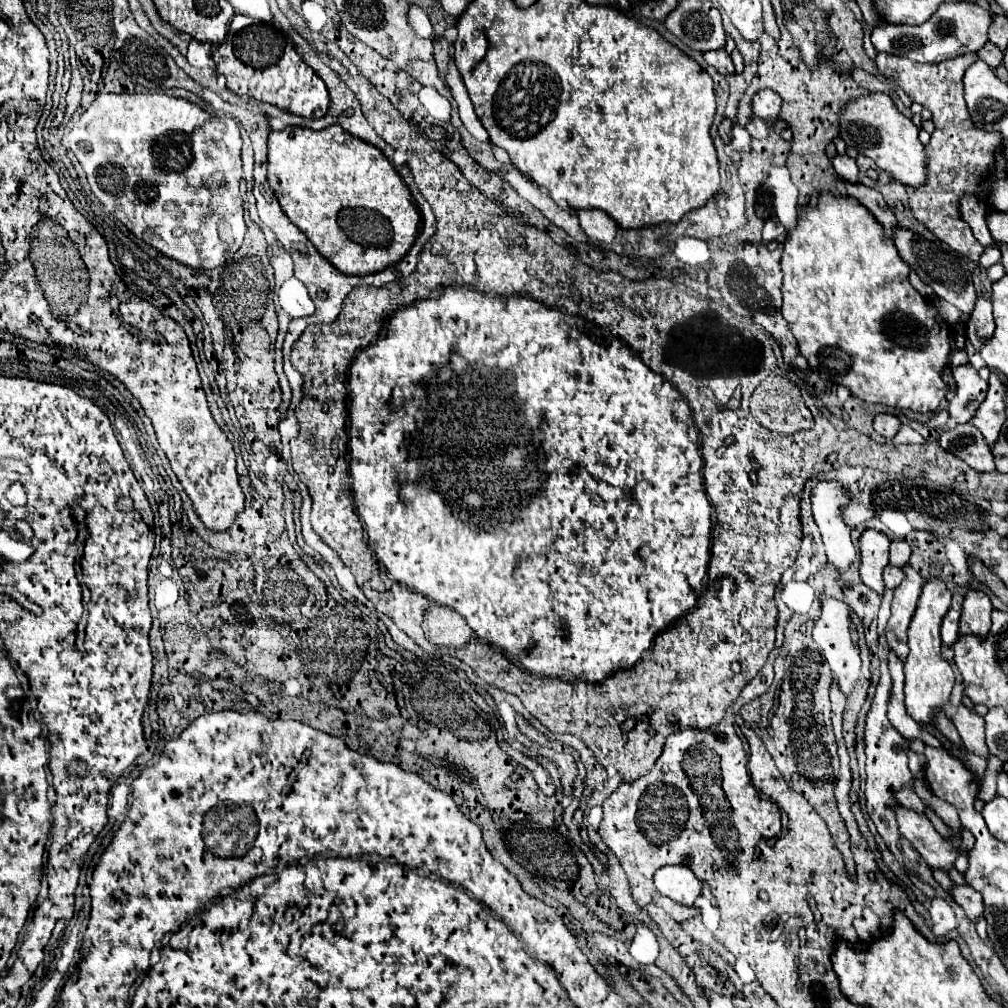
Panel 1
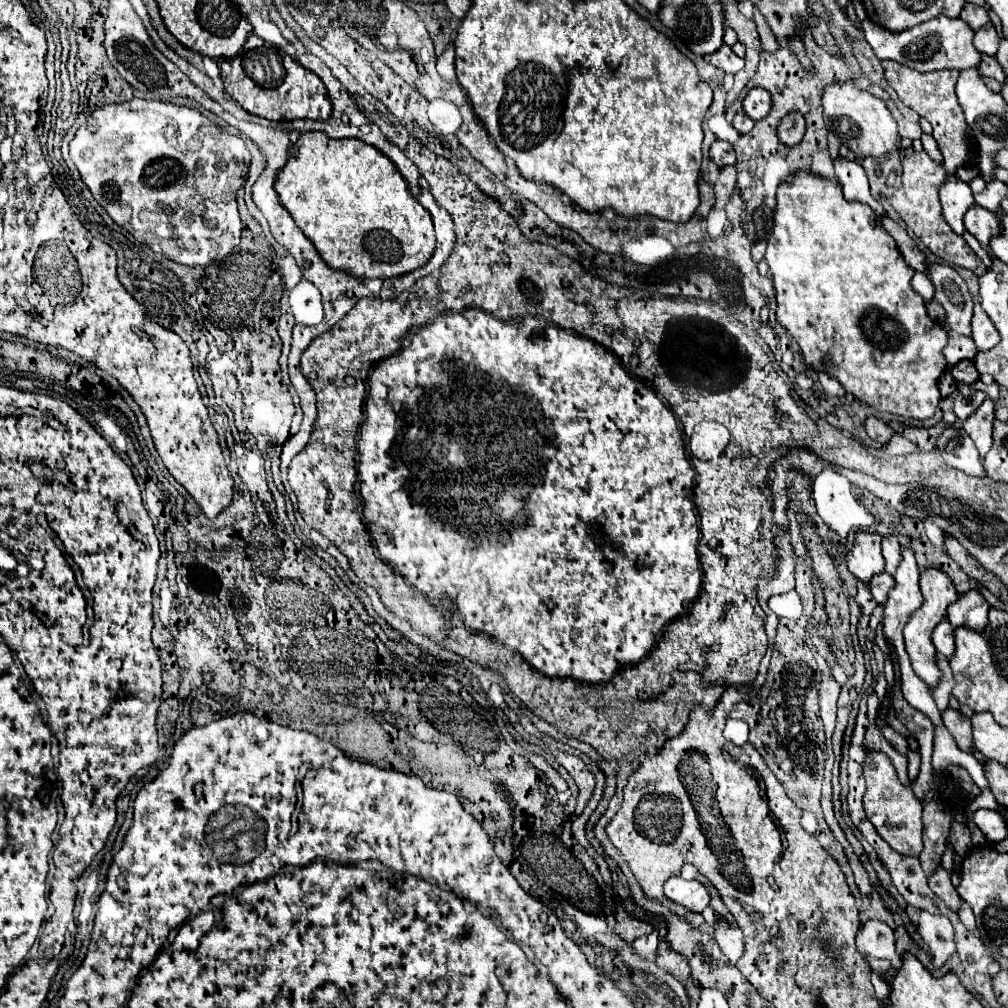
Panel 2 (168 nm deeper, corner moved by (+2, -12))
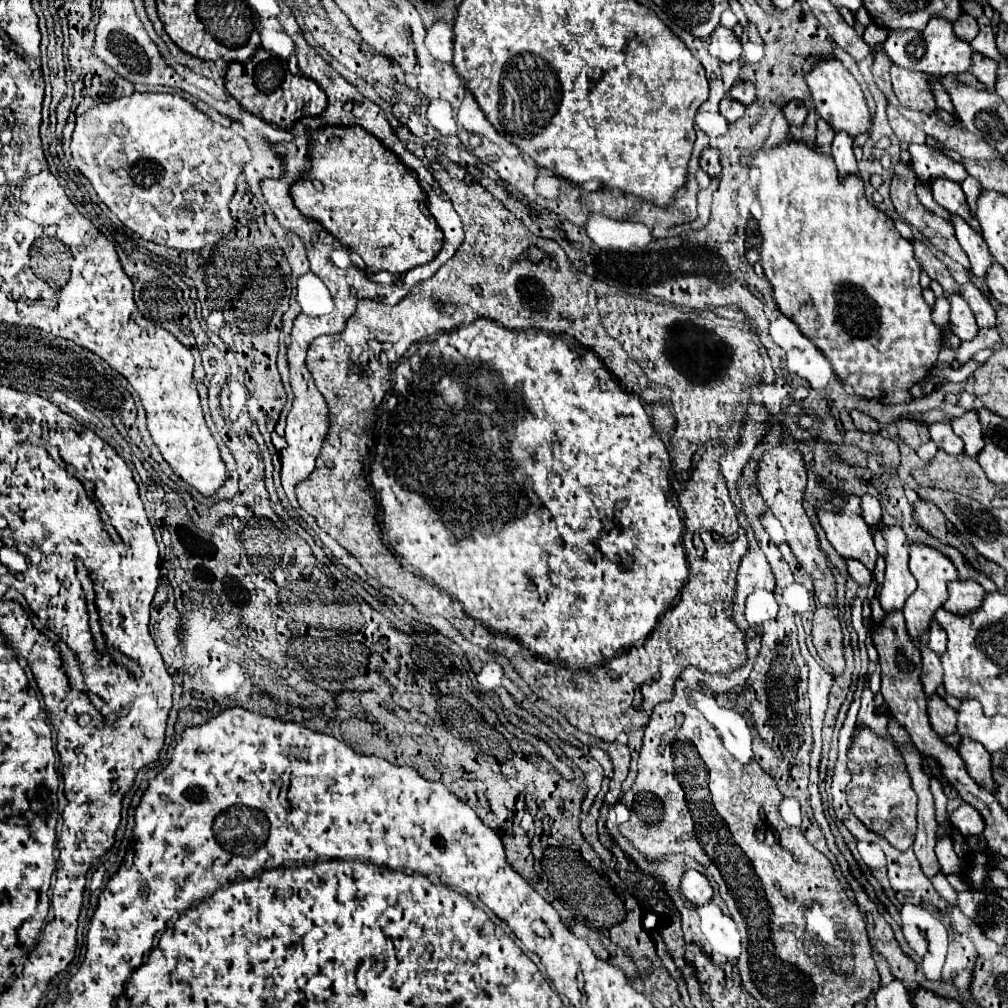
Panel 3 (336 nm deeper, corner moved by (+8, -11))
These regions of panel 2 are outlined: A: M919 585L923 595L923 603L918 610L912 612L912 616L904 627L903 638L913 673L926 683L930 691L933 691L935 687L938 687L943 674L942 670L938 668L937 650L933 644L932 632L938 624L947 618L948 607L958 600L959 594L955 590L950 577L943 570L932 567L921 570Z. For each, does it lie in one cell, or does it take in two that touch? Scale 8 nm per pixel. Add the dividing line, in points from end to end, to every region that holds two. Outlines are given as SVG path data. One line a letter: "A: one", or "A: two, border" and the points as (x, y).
A: one

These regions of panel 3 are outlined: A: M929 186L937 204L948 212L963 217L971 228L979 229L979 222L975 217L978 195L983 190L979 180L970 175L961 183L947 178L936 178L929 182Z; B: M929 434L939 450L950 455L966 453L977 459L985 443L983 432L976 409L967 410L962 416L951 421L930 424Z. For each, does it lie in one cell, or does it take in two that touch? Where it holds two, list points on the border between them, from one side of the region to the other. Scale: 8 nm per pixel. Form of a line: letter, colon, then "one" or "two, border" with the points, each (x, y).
A: two, border (961, 183), (960, 187), (965, 196), (966, 206), (974, 215)
B: two, border (951, 421), (951, 428), (962, 441), (963, 452)

